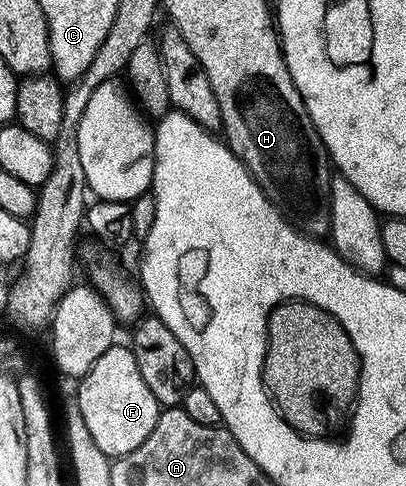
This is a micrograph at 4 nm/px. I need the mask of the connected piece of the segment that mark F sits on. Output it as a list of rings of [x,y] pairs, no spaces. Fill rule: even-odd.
[[[114,344],[95,360],[93,367],[80,379],[81,387],[77,390],[75,401],[79,412],[83,412],[83,421],[91,431],[95,445],[106,454],[110,460],[127,456],[127,452],[135,452],[157,423],[159,405],[147,386],[143,375],[139,372],[130,347]]]

